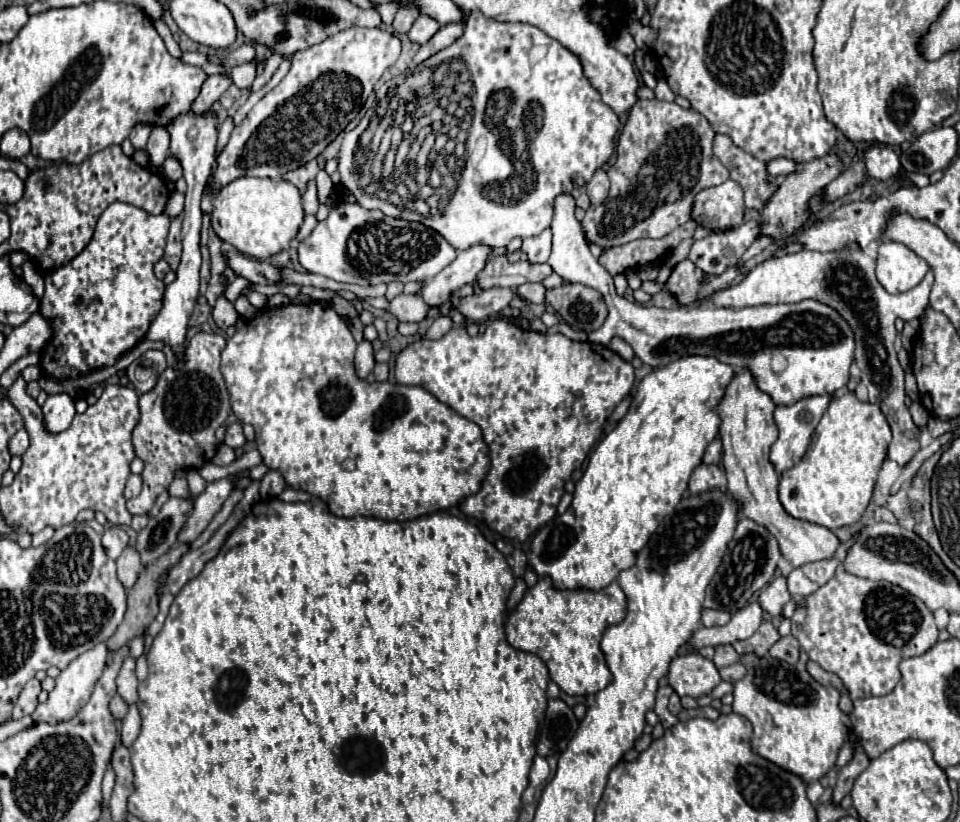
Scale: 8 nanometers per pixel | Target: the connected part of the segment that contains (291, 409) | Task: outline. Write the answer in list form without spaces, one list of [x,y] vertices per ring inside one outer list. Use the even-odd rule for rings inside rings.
[[[306,302],[306,304],[288,304],[280,308],[268,308],[256,314],[252,320],[246,322],[244,328],[240,328],[232,338],[228,338],[226,348],[222,350],[222,376],[228,386],[230,394],[230,404],[232,412],[236,418],[244,424],[252,424],[256,430],[256,444],[258,452],[264,458],[264,464],[270,470],[278,470],[286,484],[294,490],[308,492],[320,500],[326,502],[328,510],[334,516],[374,516],[374,518],[384,518],[384,520],[412,520],[422,514],[430,514],[436,510],[446,510],[454,504],[458,504],[462,498],[476,494],[480,490],[480,484],[484,476],[488,474],[490,468],[490,456],[488,456],[488,446],[482,440],[480,428],[450,410],[450,406],[438,402],[430,392],[426,392],[420,386],[402,386],[402,384],[390,384],[390,382],[372,382],[368,384],[366,380],[360,380],[354,370],[354,352],[356,352],[356,340],[350,334],[350,328],[344,318],[340,318],[330,304],[318,304],[318,302]],[[344,456],[352,456],[356,460],[356,470],[348,472],[342,470],[340,462]]]

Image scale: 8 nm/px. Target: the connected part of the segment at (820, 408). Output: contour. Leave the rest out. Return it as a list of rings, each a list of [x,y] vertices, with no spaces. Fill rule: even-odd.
[[[824,394],[824,396],[802,398],[796,404],[790,404],[790,406],[776,406],[774,421],[776,422],[776,426],[778,426],[778,430],[780,430],[780,436],[778,436],[778,440],[774,442],[774,446],[770,450],[770,460],[772,460],[774,468],[778,470],[778,474],[782,474],[784,470],[788,470],[790,466],[794,466],[794,464],[798,464],[802,460],[802,456],[808,450],[810,436],[812,436],[814,428],[818,426],[822,414],[826,412],[826,406],[828,406],[830,400],[832,400],[832,396]]]

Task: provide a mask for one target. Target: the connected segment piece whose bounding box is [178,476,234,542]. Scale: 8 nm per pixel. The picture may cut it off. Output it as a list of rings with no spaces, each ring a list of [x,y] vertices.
[[[226,476],[222,480],[210,482],[206,490],[196,498],[194,510],[182,528],[182,534],[178,536],[178,542],[192,542],[200,536],[200,532],[210,524],[212,516],[222,508],[230,492],[234,490],[234,476]]]

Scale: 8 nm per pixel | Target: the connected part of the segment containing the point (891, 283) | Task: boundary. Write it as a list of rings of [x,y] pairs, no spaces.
[[[882,242],[878,248],[878,282],[890,294],[906,292],[922,282],[928,264],[900,242]]]

